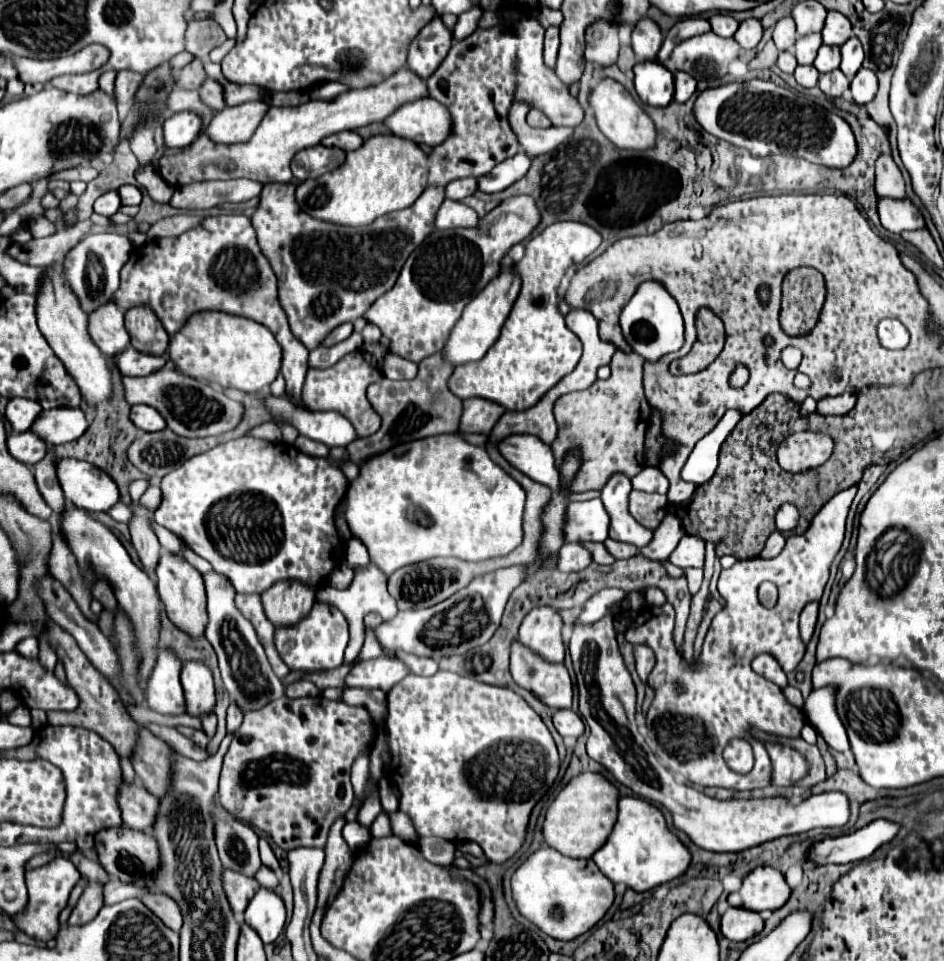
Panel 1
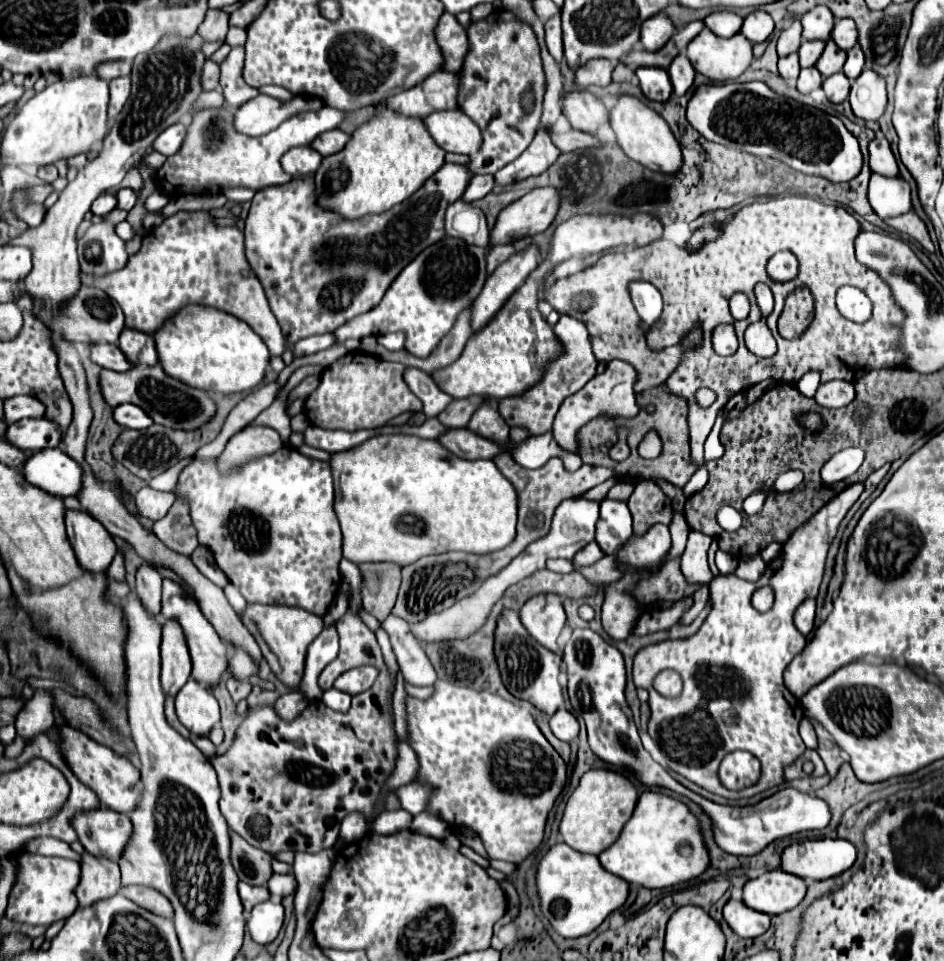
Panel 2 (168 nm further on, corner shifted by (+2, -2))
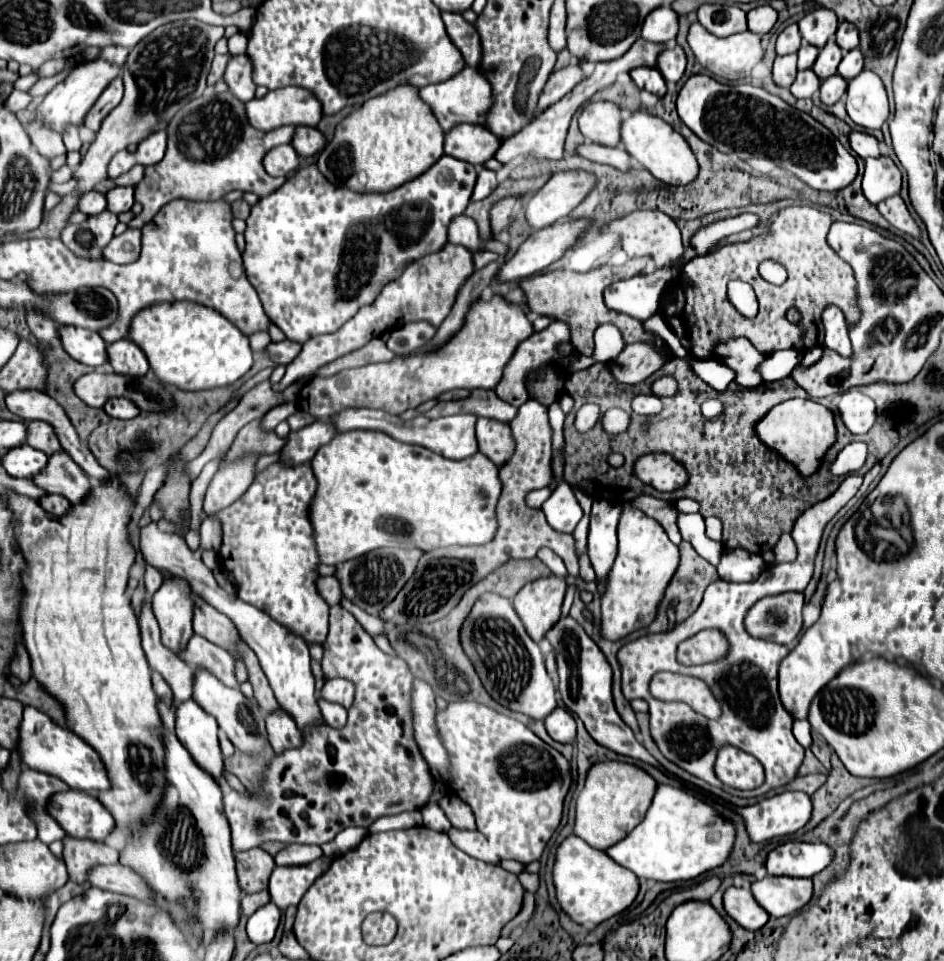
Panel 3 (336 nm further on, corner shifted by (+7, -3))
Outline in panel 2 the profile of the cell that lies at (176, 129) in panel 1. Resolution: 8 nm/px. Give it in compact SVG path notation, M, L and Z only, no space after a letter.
M176 123L176 125L168 127L166 131L162 131L162 135L156 137L154 149L158 153L170 157L170 155L174 155L180 149L182 141L184 141L184 125L182 123Z

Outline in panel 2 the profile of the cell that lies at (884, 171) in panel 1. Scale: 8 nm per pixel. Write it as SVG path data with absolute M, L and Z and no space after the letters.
M878 133L870 145L868 145L868 153L870 153L870 169L880 173L880 175L898 175L898 165L894 159L894 153L890 149L890 143L886 141L886 137L882 133Z

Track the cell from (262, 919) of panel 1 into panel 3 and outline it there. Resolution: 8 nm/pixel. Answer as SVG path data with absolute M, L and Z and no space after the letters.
M273 902L261 906L253 916L249 916L249 922L247 922L249 940L253 944L267 944L267 942L271 942L275 932L277 932L279 918L281 918L281 910Z

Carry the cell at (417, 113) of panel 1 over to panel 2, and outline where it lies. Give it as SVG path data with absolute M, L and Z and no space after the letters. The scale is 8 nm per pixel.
M436 111L424 119L434 141L450 153L472 155L480 147L480 129L464 111Z

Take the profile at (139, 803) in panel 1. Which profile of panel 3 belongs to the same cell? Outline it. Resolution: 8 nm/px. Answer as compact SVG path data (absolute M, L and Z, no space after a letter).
M25 706L17 750L21 754L21 762L25 762L29 768L51 772L53 776L59 776L63 782L71 784L73 790L81 790L87 794L111 790L111 778L99 754L83 738L79 738L67 728L57 726L47 714L39 712L33 706Z

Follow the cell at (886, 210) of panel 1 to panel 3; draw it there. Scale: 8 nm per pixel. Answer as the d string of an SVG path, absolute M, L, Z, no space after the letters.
M887 156L879 160L865 160L863 194L871 204L879 204L901 190L901 172L895 162Z

